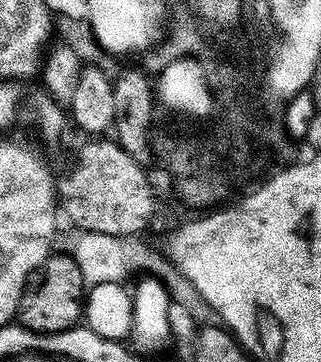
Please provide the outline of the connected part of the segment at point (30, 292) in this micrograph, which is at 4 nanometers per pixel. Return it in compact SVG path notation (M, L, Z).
M56 251L31 273L31 279L27 281L23 296L19 299L17 320L24 328L34 332L63 332L80 323L84 300L85 287L80 267L73 258Z

